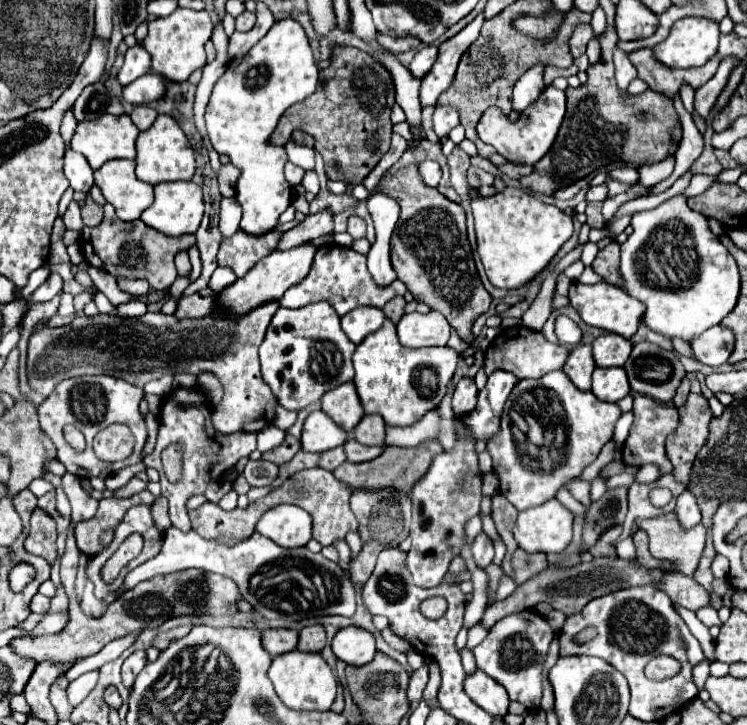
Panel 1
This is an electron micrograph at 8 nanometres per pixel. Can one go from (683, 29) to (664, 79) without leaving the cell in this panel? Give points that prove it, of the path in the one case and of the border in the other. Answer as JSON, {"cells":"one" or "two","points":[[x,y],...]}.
{"cells":"two","points":[[652,49],[653,57],[660,64],[663,64],[663,67],[668,67],[669,69],[702,67],[708,63],[708,60],[717,55]]}

